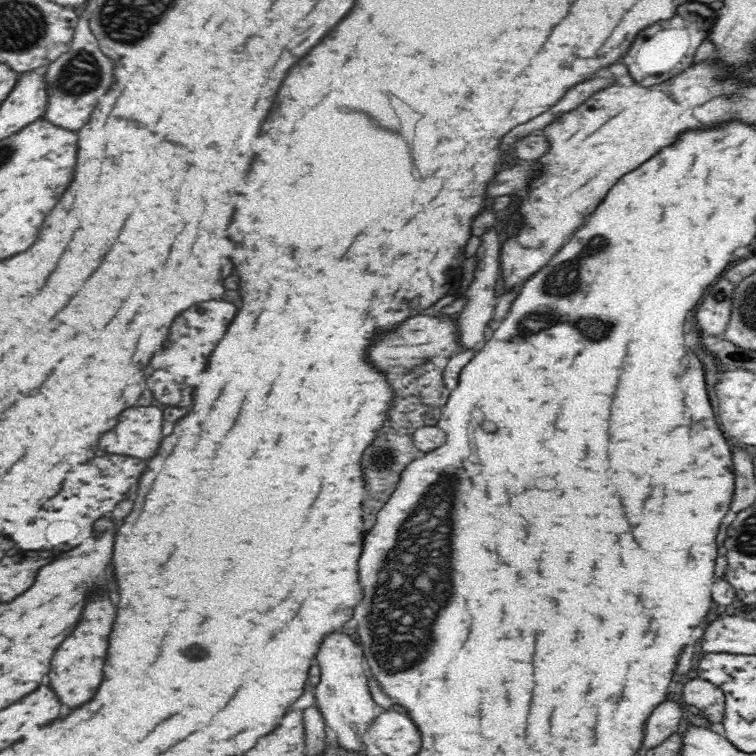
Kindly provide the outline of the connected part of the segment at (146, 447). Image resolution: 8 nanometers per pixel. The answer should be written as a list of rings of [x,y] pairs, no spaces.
[[[128,408],[122,412],[118,426],[102,436],[100,448],[108,454],[148,460],[158,452],[162,444],[162,422],[164,416],[160,408]]]

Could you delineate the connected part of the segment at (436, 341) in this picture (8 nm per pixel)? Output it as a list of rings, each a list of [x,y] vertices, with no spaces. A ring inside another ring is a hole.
[[[436,315],[436,318],[432,318],[432,316],[412,316],[410,320],[402,322],[396,330],[374,336],[372,344],[368,348],[368,360],[380,372],[399,376],[405,375],[426,361],[430,361],[433,356],[448,358],[454,356],[458,346],[457,323],[452,316]]]

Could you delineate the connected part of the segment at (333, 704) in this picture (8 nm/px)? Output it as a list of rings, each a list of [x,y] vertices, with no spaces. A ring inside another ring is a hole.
[[[326,634],[318,654],[316,663],[321,670],[319,683],[312,687],[315,704],[322,713],[325,726],[338,745],[348,751],[364,751],[366,745],[362,742],[370,725],[374,720],[376,702],[372,699],[368,689],[367,677],[364,673],[366,662],[362,648],[348,636],[348,634]]]

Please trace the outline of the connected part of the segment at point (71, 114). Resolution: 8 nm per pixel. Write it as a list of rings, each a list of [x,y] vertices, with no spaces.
[[[83,16],[78,17],[78,24],[68,52],[61,54],[52,64],[48,64],[48,69],[44,74],[46,83],[50,86],[46,118],[52,124],[68,128],[68,130],[78,130],[84,124],[88,124],[100,96],[104,96],[108,92],[108,90],[96,90],[96,86],[104,86],[110,76],[112,76],[112,84],[114,84],[114,74],[112,74],[114,66],[112,66],[110,58],[106,58],[100,52],[98,41],[90,30],[88,19]]]

